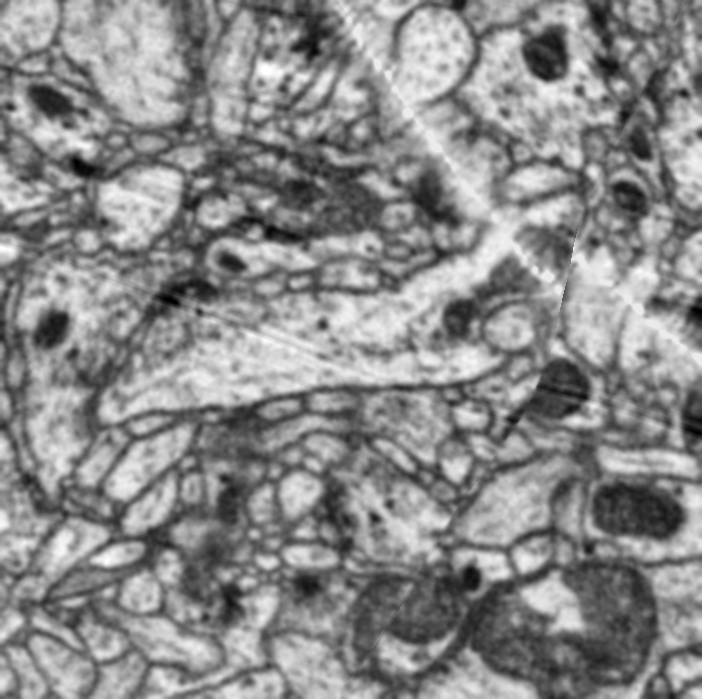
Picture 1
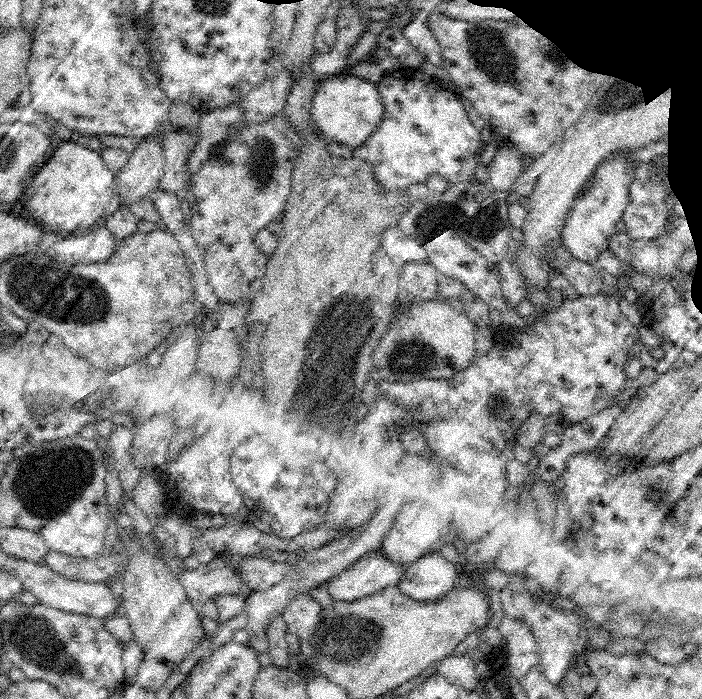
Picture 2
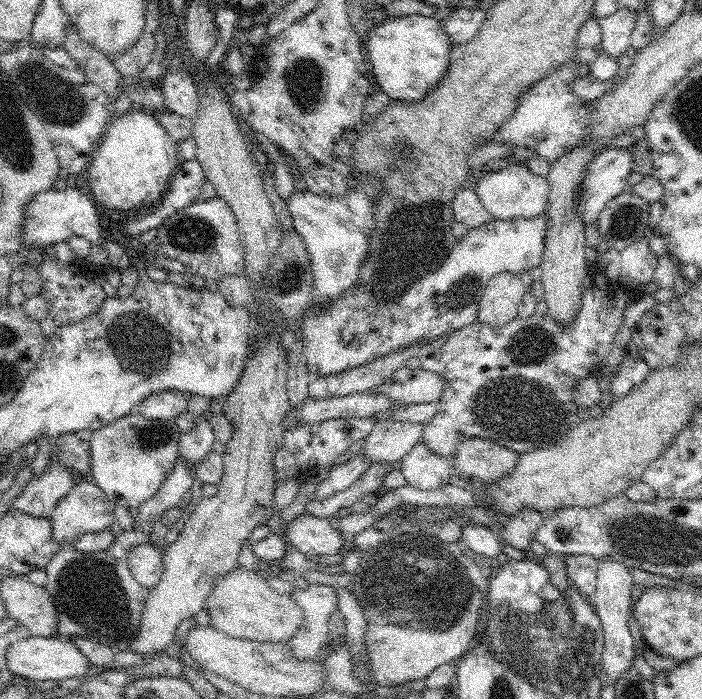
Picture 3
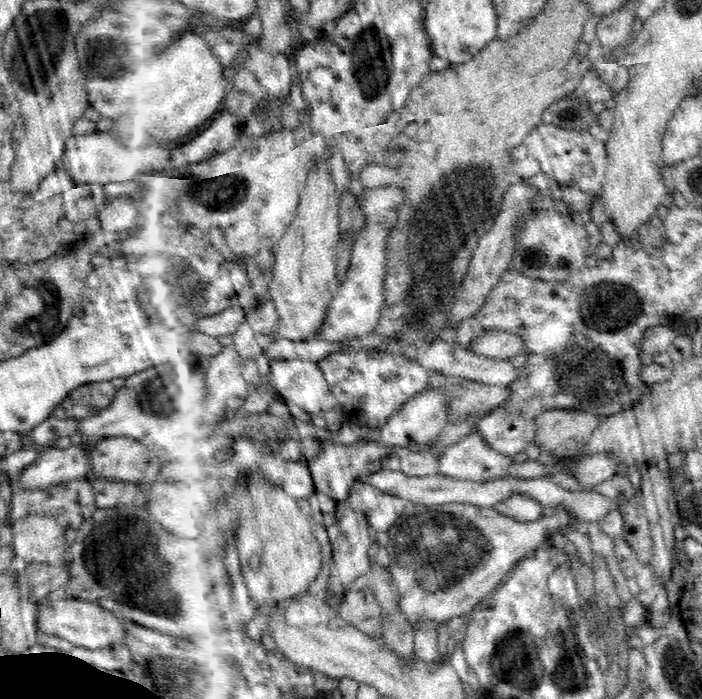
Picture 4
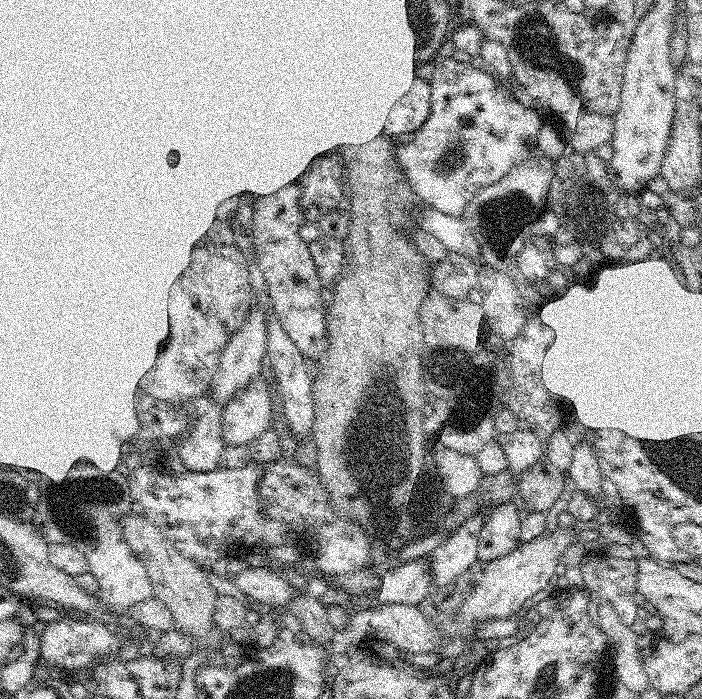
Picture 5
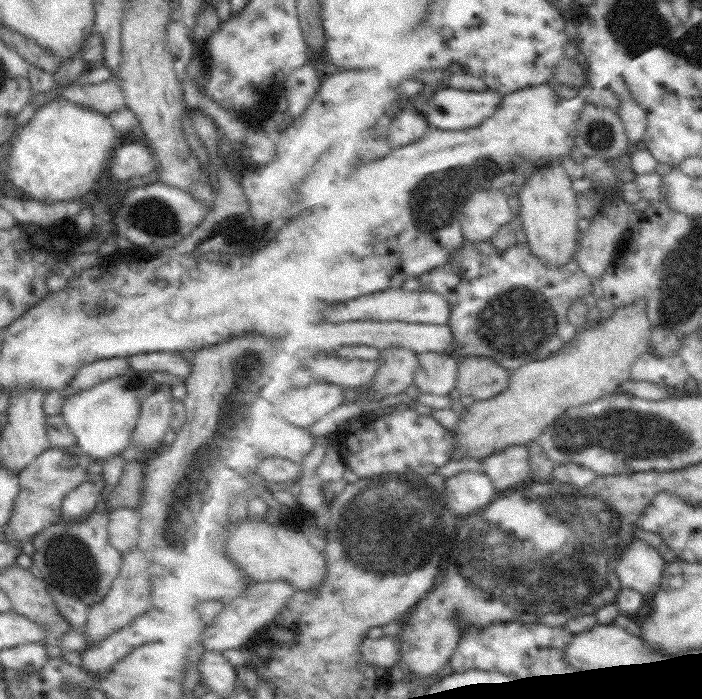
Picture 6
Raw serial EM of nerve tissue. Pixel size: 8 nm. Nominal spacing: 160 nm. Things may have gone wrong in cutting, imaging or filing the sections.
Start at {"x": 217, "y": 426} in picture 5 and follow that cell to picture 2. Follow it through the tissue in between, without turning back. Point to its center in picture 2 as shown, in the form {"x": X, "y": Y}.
{"x": 151, "y": 439}

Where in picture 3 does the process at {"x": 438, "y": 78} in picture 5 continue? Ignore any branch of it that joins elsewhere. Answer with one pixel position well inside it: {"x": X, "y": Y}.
{"x": 462, "y": 28}

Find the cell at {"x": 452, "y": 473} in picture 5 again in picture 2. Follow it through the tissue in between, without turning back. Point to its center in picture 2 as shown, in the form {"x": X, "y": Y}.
{"x": 354, "y": 502}

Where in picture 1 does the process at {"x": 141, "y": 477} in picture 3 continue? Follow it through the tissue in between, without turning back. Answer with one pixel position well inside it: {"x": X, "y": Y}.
{"x": 142, "y": 461}

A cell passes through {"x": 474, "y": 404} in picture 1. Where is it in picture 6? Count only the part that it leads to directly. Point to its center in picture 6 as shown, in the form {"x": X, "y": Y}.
{"x": 420, "y": 307}

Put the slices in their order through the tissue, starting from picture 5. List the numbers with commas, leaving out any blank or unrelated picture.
5, 2, 4, 3, 6, 1

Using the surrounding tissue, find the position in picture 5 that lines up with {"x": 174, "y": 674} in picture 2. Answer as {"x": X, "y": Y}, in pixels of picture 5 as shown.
{"x": 223, "y": 694}

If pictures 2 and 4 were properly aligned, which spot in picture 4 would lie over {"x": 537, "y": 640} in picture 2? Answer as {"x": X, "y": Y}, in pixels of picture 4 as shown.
{"x": 634, "y": 539}

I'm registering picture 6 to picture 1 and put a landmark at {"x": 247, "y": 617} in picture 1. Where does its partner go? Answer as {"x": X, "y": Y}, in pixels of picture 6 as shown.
{"x": 238, "y": 528}

